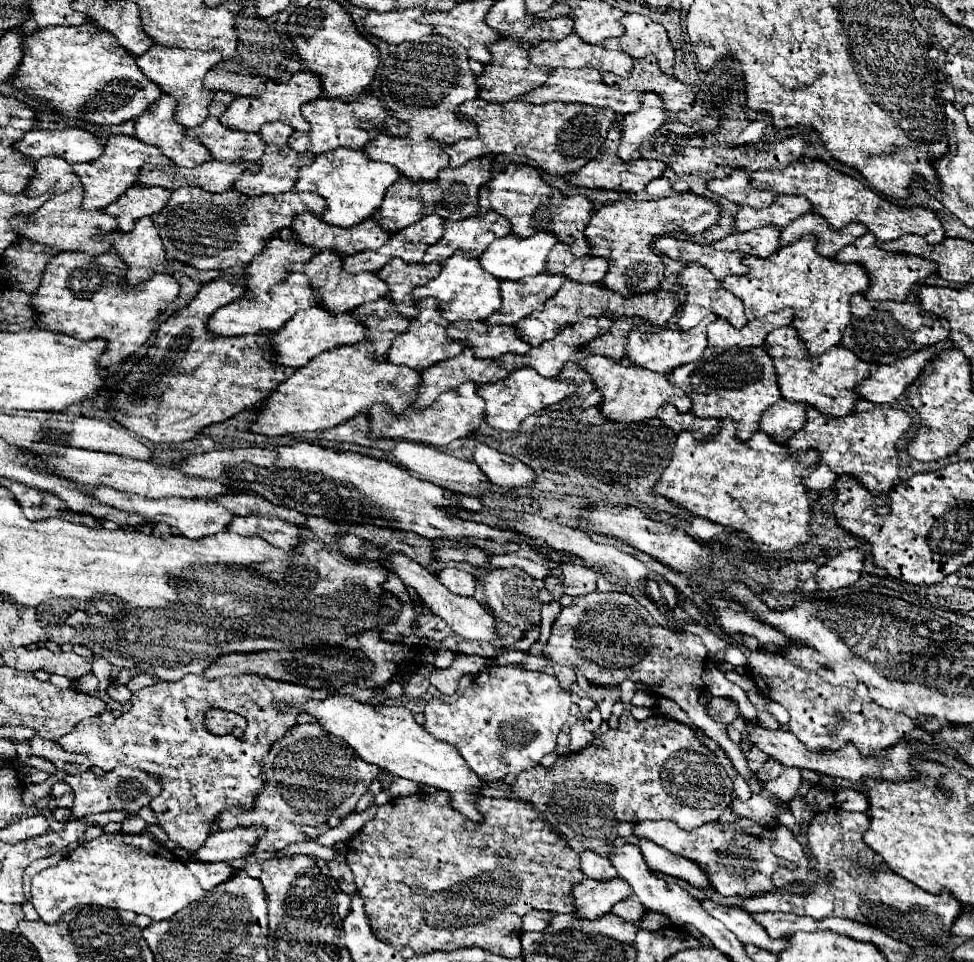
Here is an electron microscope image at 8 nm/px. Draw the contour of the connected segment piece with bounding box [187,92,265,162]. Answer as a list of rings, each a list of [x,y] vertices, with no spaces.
[[[217,92],[209,104],[207,120],[187,130],[187,134],[199,138],[211,150],[215,160],[257,162],[265,152],[265,144],[263,140],[259,140],[259,134],[257,132],[249,132],[249,134],[235,132],[233,128],[227,128],[221,124],[221,116],[233,100],[235,100],[235,94]]]

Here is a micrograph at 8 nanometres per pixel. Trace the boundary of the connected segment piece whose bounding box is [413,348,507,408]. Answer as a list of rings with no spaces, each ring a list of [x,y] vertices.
[[[463,348],[459,356],[441,360],[439,364],[433,364],[421,372],[423,384],[419,386],[419,396],[413,408],[431,406],[439,394],[453,390],[463,382],[487,384],[501,380],[503,376],[507,376],[507,372],[505,368],[499,368],[497,360],[475,360],[475,356],[471,356],[471,348]]]

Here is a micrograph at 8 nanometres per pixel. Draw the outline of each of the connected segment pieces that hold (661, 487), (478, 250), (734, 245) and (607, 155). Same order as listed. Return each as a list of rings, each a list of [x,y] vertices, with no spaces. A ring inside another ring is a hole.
[[[723,419],[719,420],[719,425],[712,435],[701,440],[693,438],[693,432],[681,432],[675,442],[675,454],[665,468],[661,480],[657,482],[655,492],[681,504],[693,516],[703,516],[715,524],[731,526],[733,530],[745,532],[755,542],[755,550],[763,554],[775,550],[791,550],[795,544],[807,542],[811,538],[811,506],[819,498],[819,494],[807,490],[807,486],[803,484],[803,468],[813,468],[813,456],[807,452],[789,452],[787,444],[771,440],[771,436],[761,430],[755,432],[751,440],[741,442],[736,438],[736,430],[736,422]]]
[[[491,212],[487,216],[469,216],[467,220],[449,220],[443,224],[445,234],[437,244],[427,248],[423,262],[445,262],[453,256],[455,250],[469,252],[473,258],[481,256],[483,250],[497,238],[503,238],[511,232],[511,224]]]
[[[763,226],[749,232],[733,232],[727,238],[713,242],[711,246],[717,250],[741,250],[743,254],[767,258],[779,250],[779,236],[781,236],[779,228]]]
[[[621,116],[615,118],[607,140],[599,152],[597,158],[593,158],[591,162],[587,162],[583,168],[579,168],[579,172],[573,172],[569,182],[573,186],[583,186],[583,188],[607,188],[607,190],[617,190],[617,192],[643,192],[645,186],[659,178],[663,174],[663,170],[667,168],[663,160],[631,160],[631,162],[621,162],[617,156],[619,150],[619,140],[621,140]]]

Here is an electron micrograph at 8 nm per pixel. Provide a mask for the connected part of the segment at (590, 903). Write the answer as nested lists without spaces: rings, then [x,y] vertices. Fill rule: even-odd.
[[[585,878],[573,888],[573,898],[575,898],[575,908],[579,916],[597,920],[611,912],[613,904],[633,896],[633,888],[623,880],[591,880]]]

